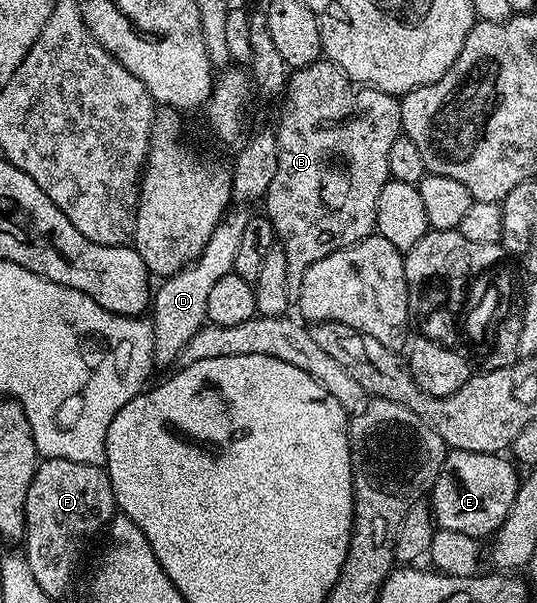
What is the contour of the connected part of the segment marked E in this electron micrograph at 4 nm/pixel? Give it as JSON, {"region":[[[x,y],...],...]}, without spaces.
{"region":[[[449,450],[445,454],[442,469],[430,492],[432,518],[436,520],[437,528],[454,529],[454,533],[466,533],[478,540],[483,540],[484,535],[495,536],[502,521],[506,521],[506,513],[510,513],[510,505],[514,505],[516,491],[521,485],[521,480],[516,479],[515,469],[517,470],[517,468],[507,458],[505,458],[506,460],[504,458],[503,454],[491,455],[490,453],[470,453],[469,451]]]}

